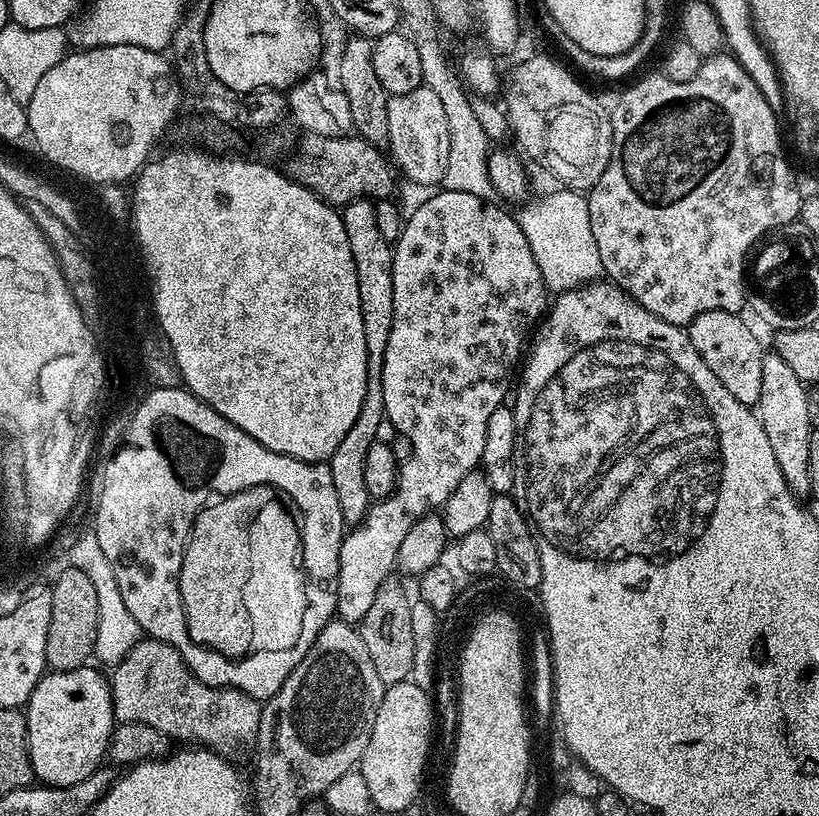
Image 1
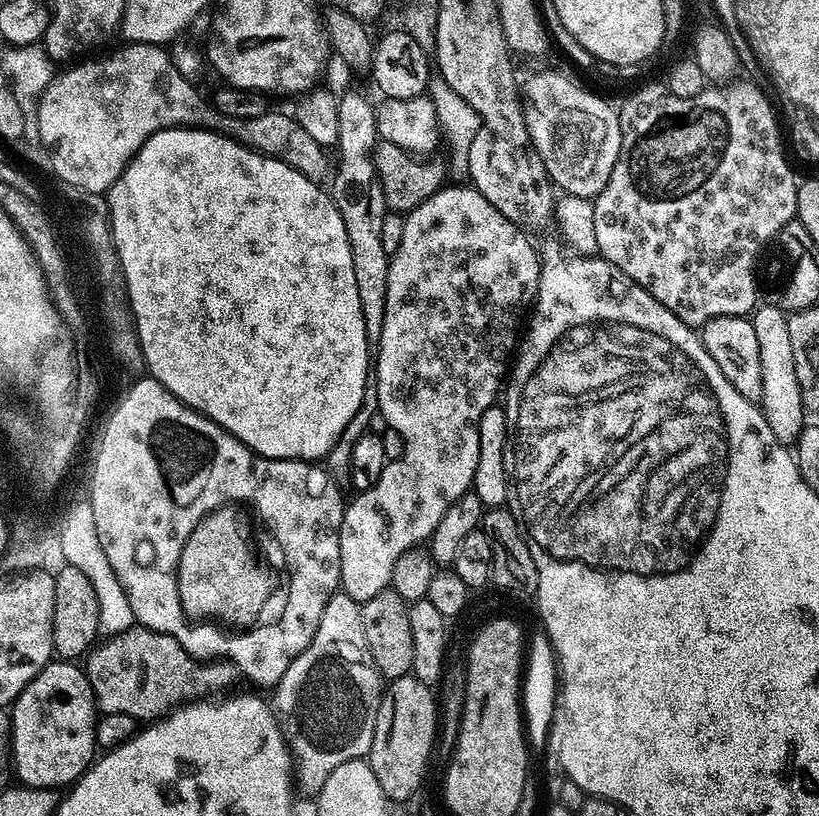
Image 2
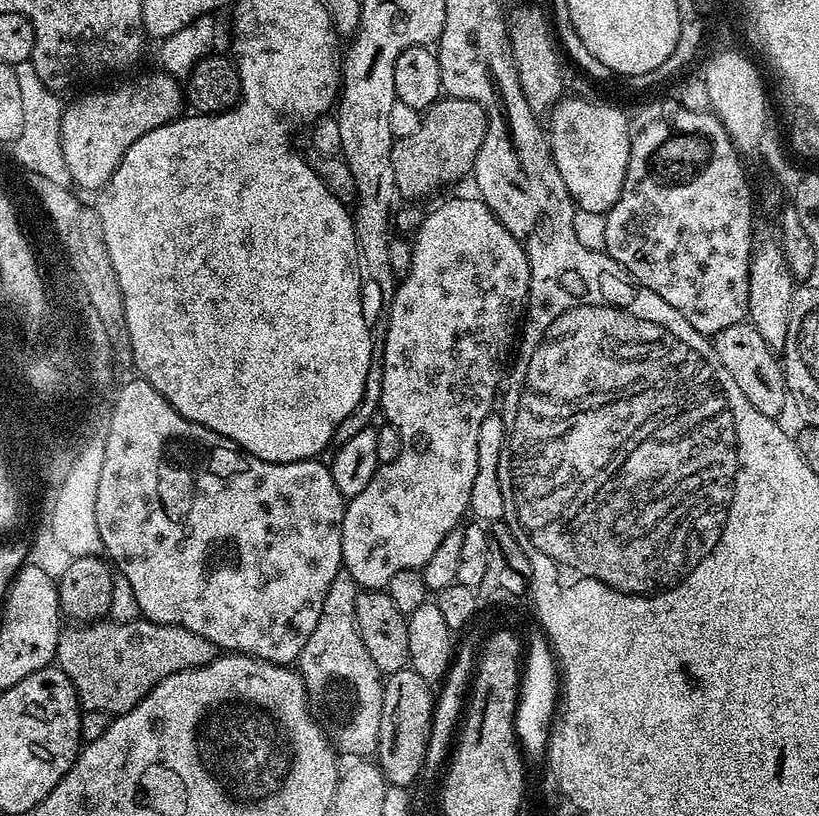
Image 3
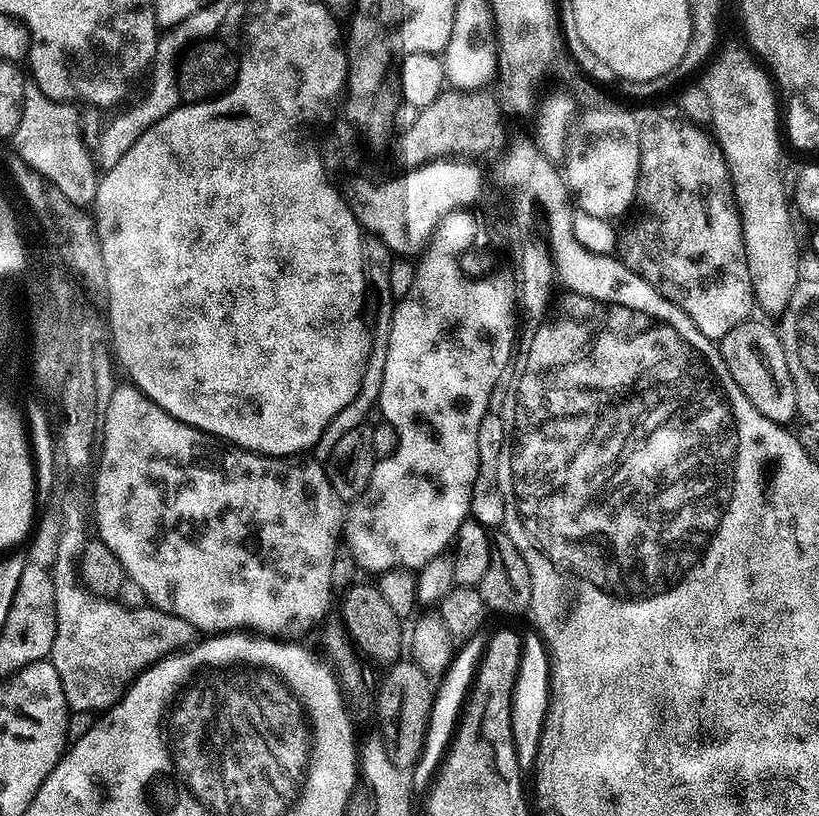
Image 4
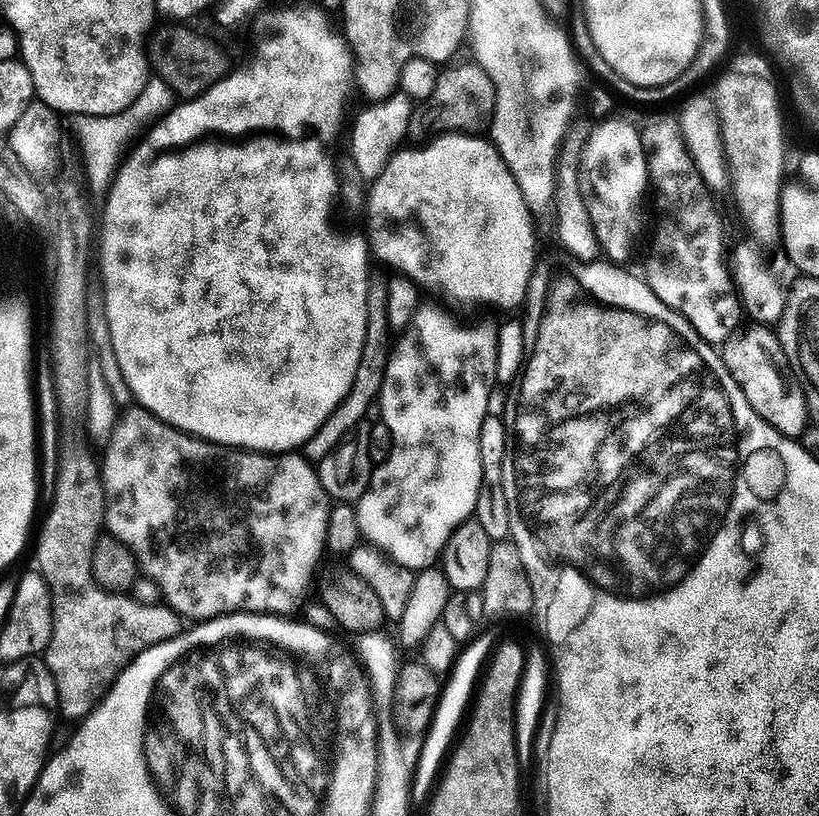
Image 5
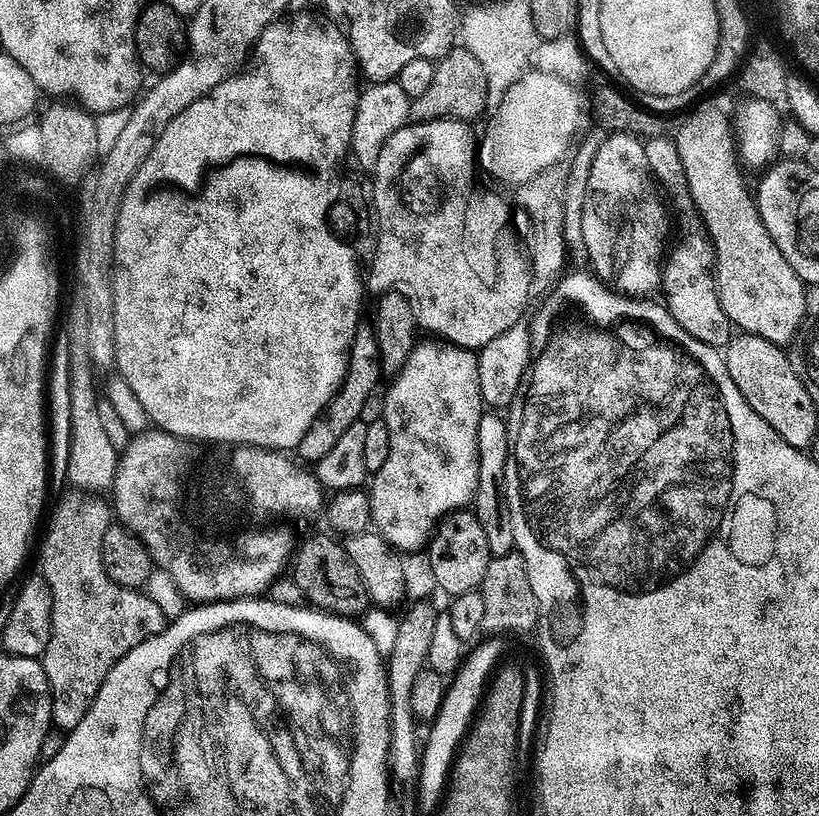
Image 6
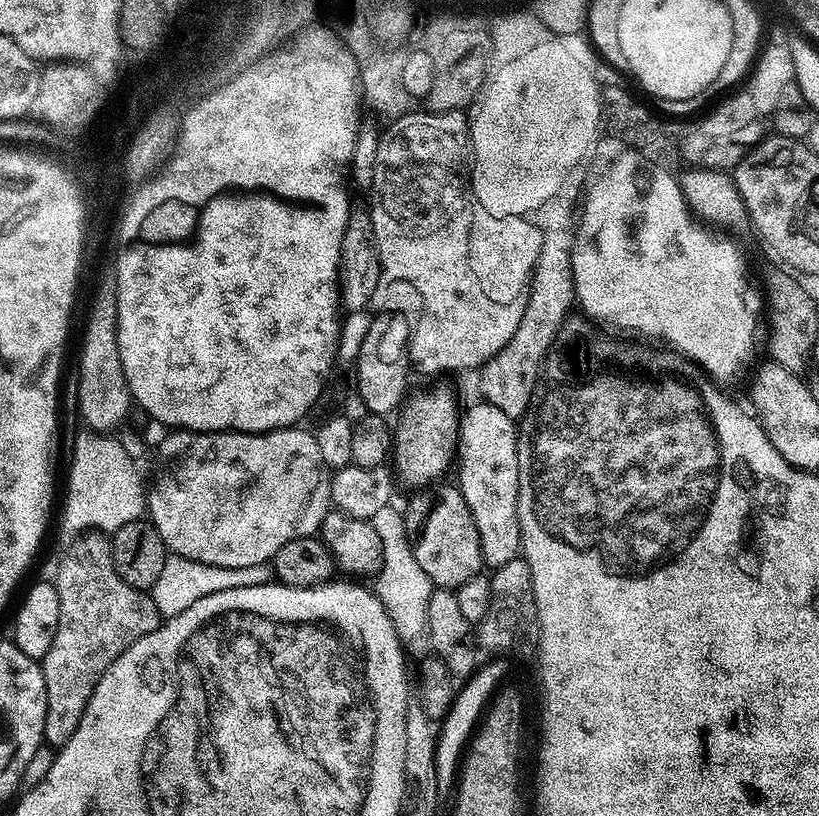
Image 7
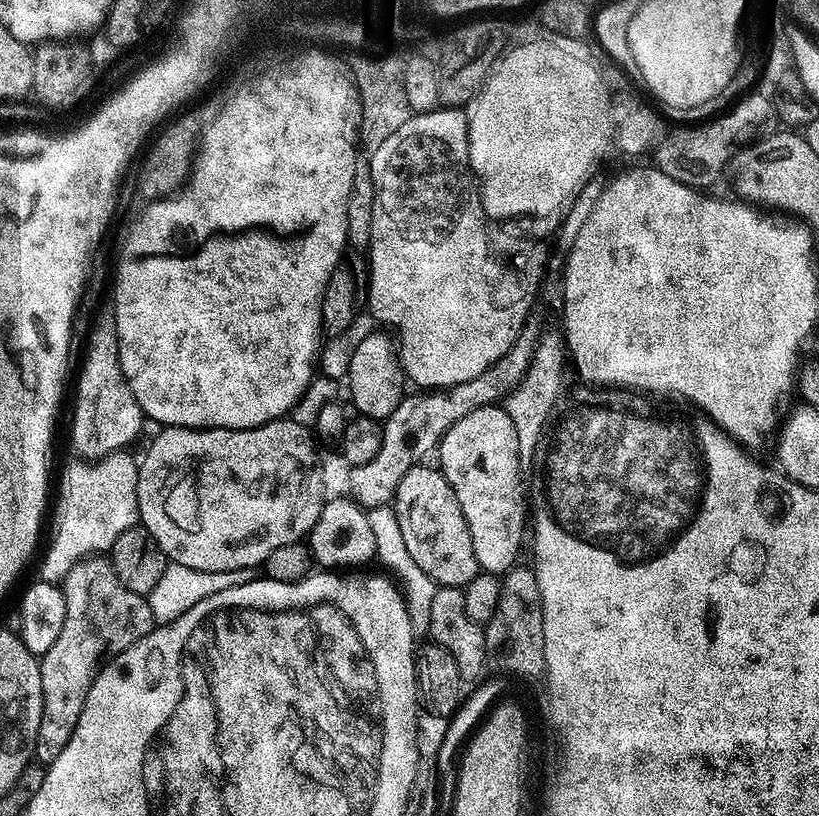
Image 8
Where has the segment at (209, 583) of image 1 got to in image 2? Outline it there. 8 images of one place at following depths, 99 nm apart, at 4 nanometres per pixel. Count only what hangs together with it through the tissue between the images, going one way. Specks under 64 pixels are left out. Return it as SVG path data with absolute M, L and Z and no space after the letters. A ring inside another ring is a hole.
M225 506L204 516L182 550L176 581L184 613L193 622L219 622L224 626L237 624L237 629L244 630L263 617L260 615L264 612L264 592L270 591L272 584L268 581L267 570L256 561L252 553L253 521L250 516L248 521L247 514L240 508L243 507Z

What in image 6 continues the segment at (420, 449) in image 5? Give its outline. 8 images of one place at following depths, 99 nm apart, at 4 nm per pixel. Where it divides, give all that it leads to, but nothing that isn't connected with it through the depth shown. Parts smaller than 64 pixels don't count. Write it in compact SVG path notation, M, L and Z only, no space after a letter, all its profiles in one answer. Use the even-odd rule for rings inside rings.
M447 342L417 343L384 398L384 425L390 430L390 458L372 477L372 524L393 548L412 552L427 545L441 517L473 503L478 486L478 422L486 405L478 386L478 355Z

